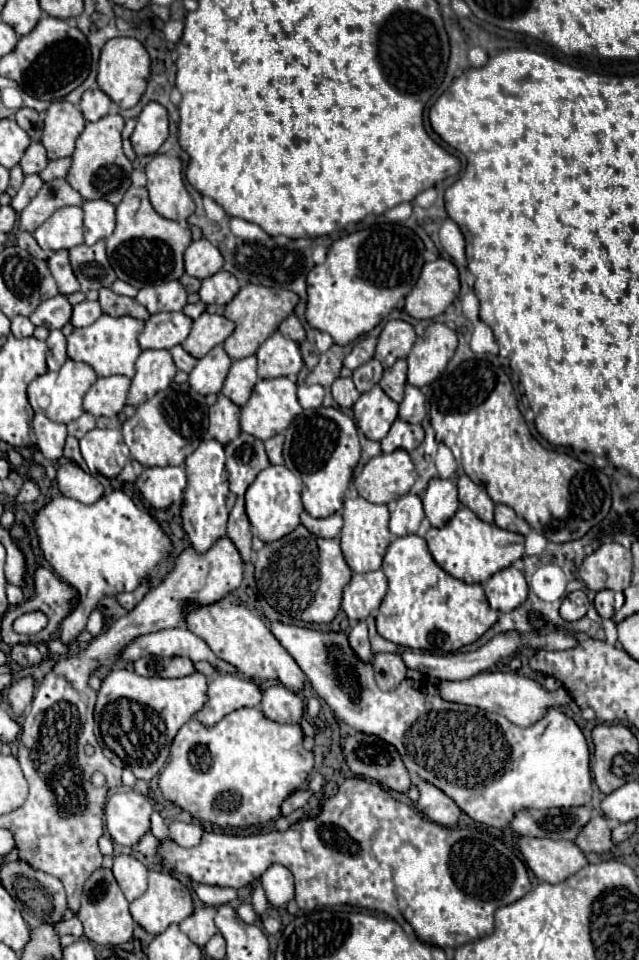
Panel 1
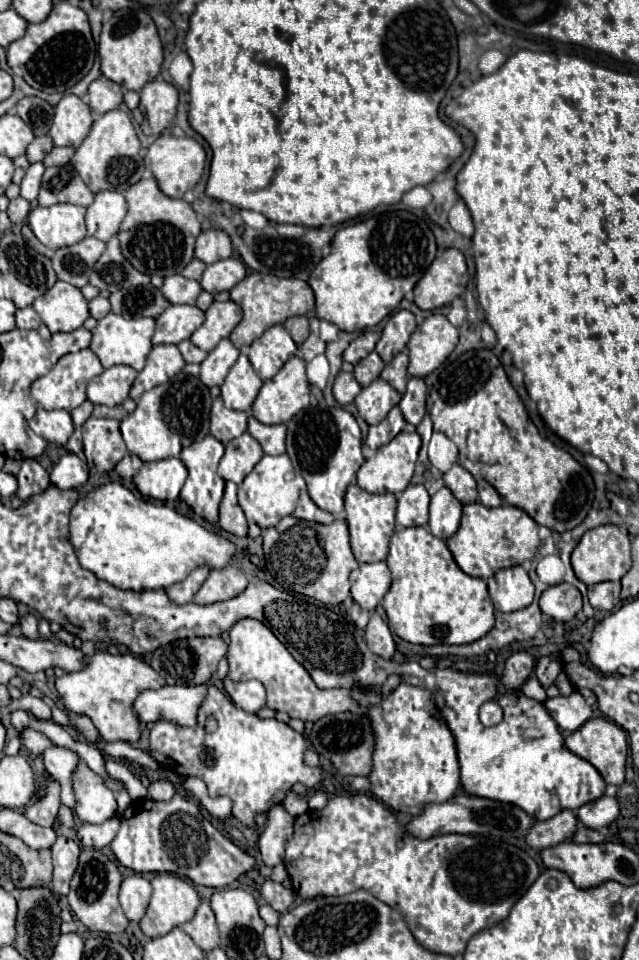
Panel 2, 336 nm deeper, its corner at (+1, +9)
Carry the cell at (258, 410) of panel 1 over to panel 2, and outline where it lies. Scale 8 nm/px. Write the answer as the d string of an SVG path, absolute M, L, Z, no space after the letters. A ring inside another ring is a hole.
M292 356L280 372L266 380L252 404L252 416L262 424L286 424L308 406L310 384L304 372L304 360Z

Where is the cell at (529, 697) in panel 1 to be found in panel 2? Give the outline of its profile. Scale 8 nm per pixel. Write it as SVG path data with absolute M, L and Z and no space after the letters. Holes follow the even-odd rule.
M576 690L570 696L560 694L556 698L546 698L544 708L562 730L570 732L578 730L592 716L592 708L584 702L580 692Z

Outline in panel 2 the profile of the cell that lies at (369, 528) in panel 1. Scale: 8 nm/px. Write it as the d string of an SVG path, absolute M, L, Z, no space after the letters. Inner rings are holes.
M348 486L346 496L346 522L350 530L352 552L358 562L382 562L388 556L388 542L394 532L396 498L392 494L370 494L360 486Z

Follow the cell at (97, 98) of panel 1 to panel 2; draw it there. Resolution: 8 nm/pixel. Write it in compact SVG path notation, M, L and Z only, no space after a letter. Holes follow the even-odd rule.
M100 76L98 80L94 80L88 88L88 100L90 100L90 108L94 114L106 114L114 108L120 106L122 102L122 86Z

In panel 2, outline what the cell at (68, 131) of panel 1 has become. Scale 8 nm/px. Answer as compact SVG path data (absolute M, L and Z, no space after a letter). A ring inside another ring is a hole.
M66 94L56 104L56 112L48 136L52 138L54 146L78 148L88 136L92 122L94 118L90 106L82 98L74 94Z

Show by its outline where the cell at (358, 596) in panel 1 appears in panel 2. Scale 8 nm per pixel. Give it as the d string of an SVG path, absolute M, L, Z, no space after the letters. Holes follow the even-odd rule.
M386 562L360 564L356 570L352 570L350 584L354 602L364 610L374 610L390 588L390 570Z

